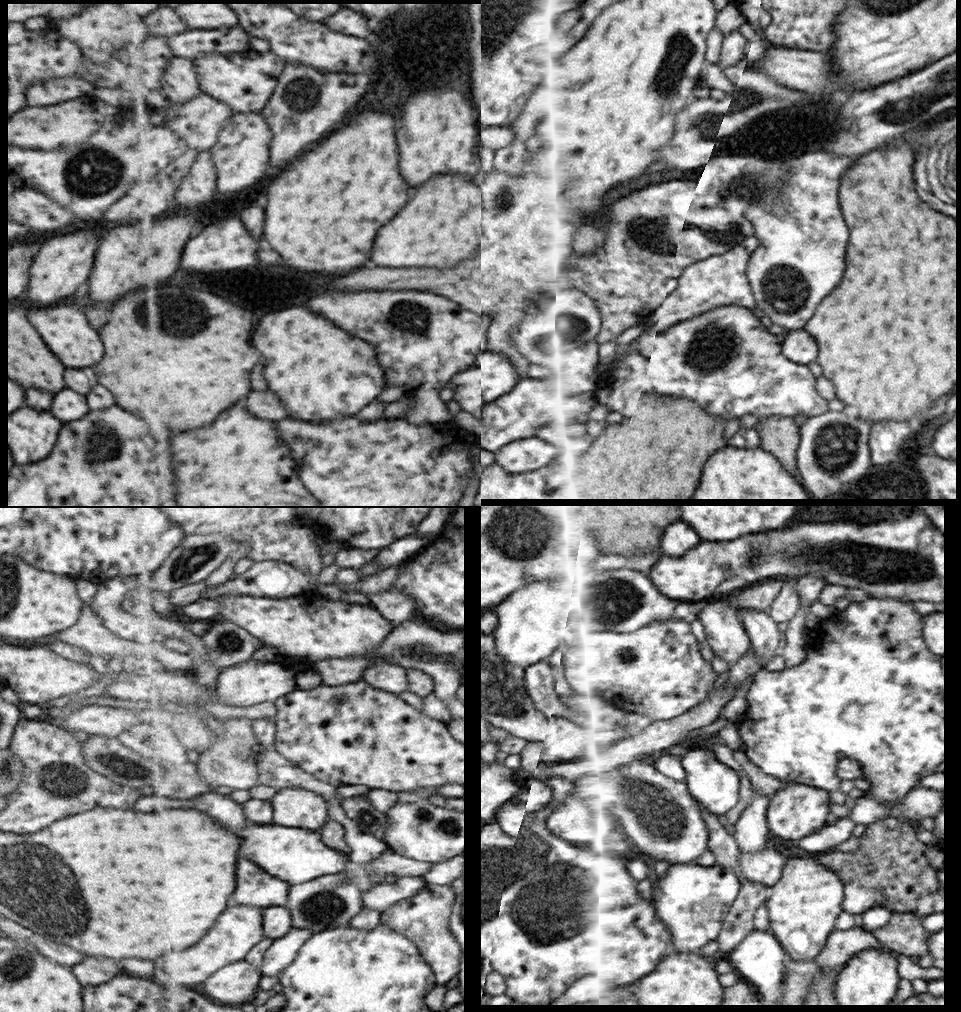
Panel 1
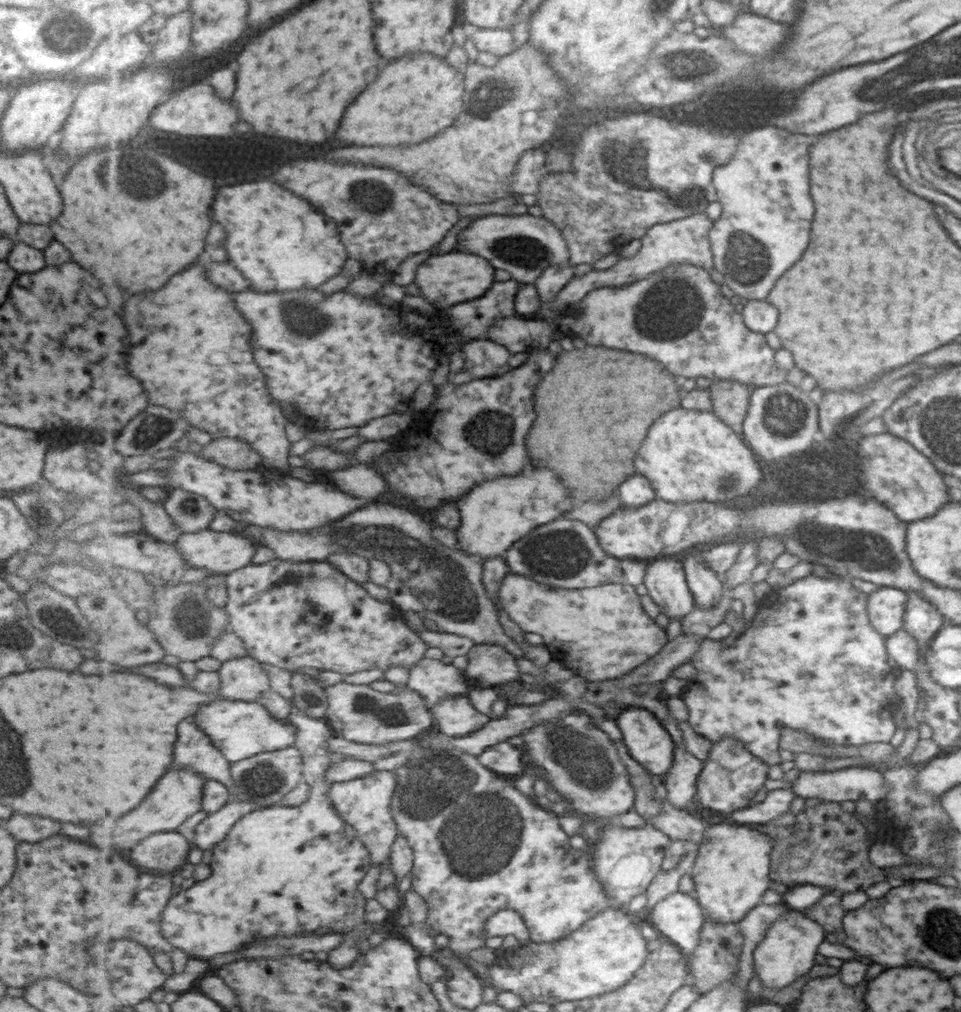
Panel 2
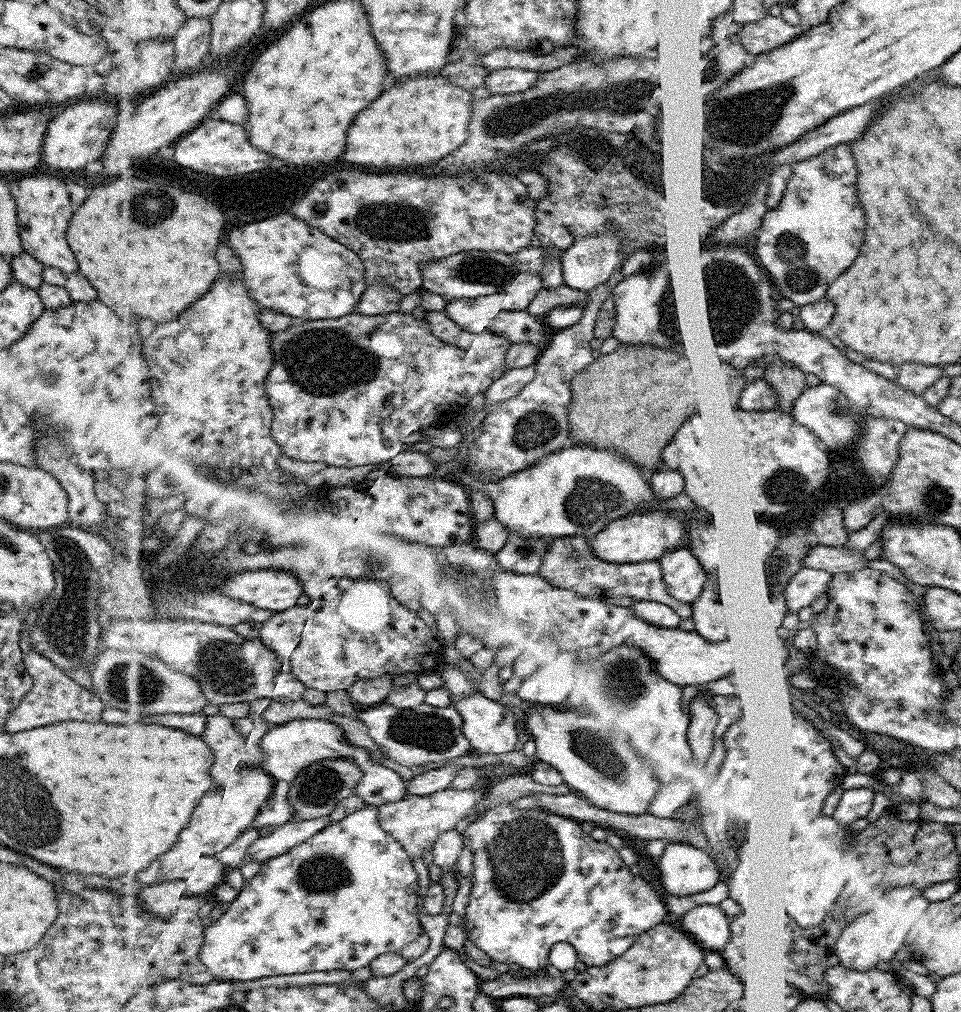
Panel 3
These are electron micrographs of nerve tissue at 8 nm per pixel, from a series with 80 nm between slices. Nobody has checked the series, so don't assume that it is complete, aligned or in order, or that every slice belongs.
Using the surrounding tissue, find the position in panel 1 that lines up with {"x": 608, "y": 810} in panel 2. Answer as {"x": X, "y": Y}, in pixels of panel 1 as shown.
{"x": 677, "y": 851}

